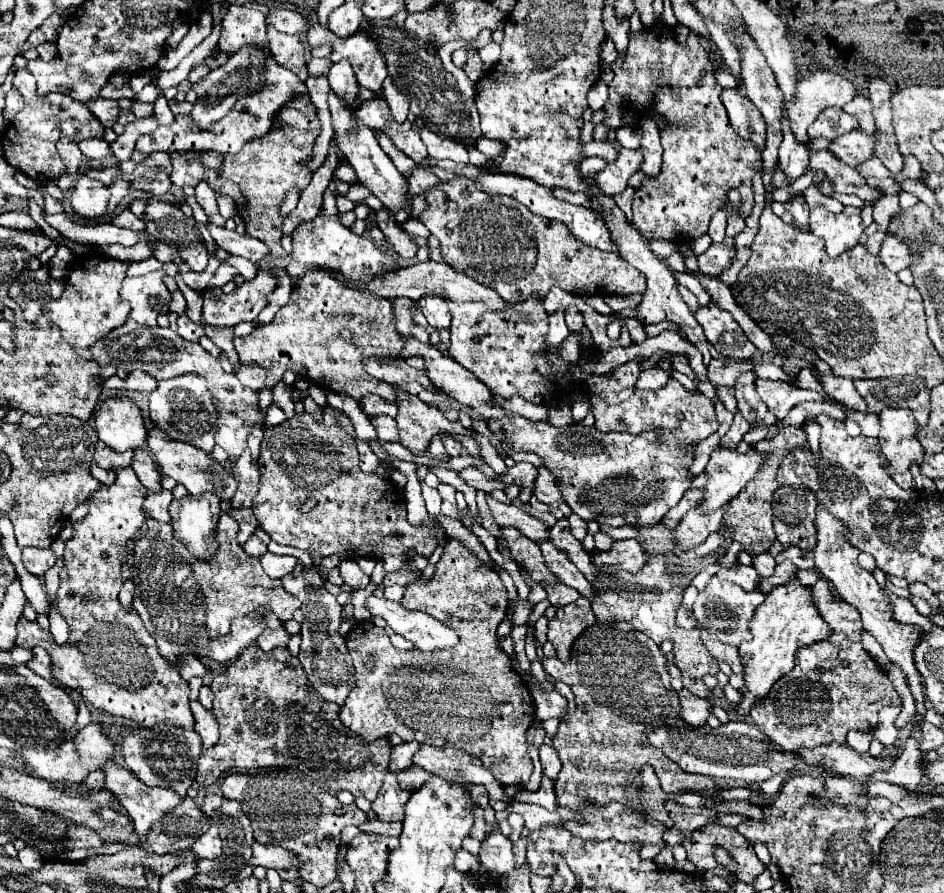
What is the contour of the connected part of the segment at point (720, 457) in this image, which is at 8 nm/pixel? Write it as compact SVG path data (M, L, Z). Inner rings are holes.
M714 449L710 455L710 465L706 465L708 483L702 487L700 513L712 513L726 503L730 503L740 489L754 479L762 455L750 449L746 455L728 449Z

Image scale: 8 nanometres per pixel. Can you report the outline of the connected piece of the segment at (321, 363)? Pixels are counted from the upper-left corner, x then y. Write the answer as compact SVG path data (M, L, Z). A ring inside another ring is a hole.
M306 271L304 277L294 283L290 301L282 311L278 311L274 325L254 329L248 337L234 339L234 347L240 355L240 365L266 369L264 389L273 389L286 371L294 371L296 375L318 383L326 391L346 393L354 399L374 393L394 403L392 385L376 381L362 365L362 357L370 353L398 355L402 339L396 331L392 311L389 299L344 287L328 273Z

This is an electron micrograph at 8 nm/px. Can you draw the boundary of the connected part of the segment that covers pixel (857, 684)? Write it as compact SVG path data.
M824 579L812 585L812 603L828 623L832 635L800 649L796 667L780 677L770 695L750 711L754 725L784 751L828 745L832 741L844 743L850 729L872 731L882 707L902 703L884 669L862 649L860 641L852 641L852 627L862 627L858 611L846 605L846 601L832 601L832 591Z

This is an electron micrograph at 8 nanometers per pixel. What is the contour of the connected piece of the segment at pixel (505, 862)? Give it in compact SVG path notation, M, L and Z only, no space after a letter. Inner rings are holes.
M498 829L490 831L488 837L482 841L480 849L480 863L486 867L486 871L496 873L508 873L514 869L514 851L512 841L504 837Z

